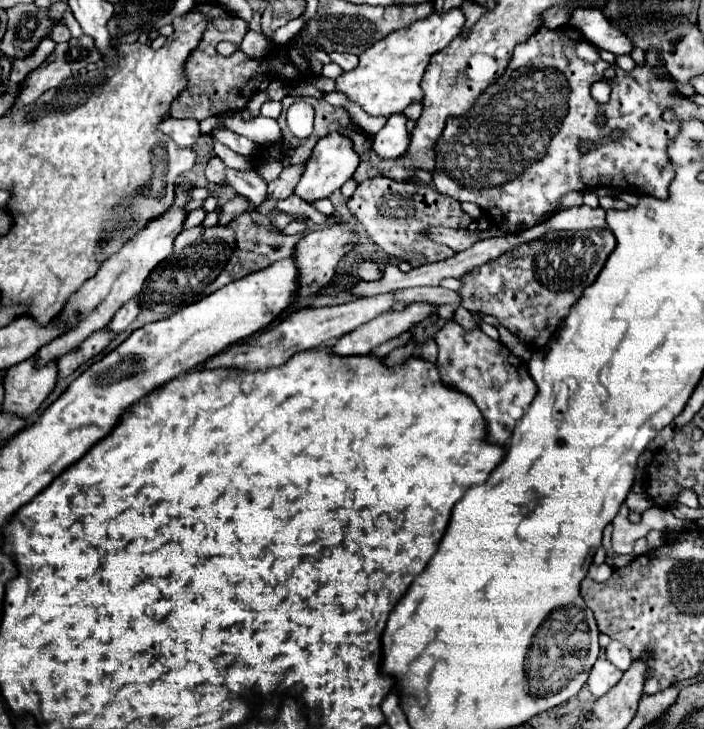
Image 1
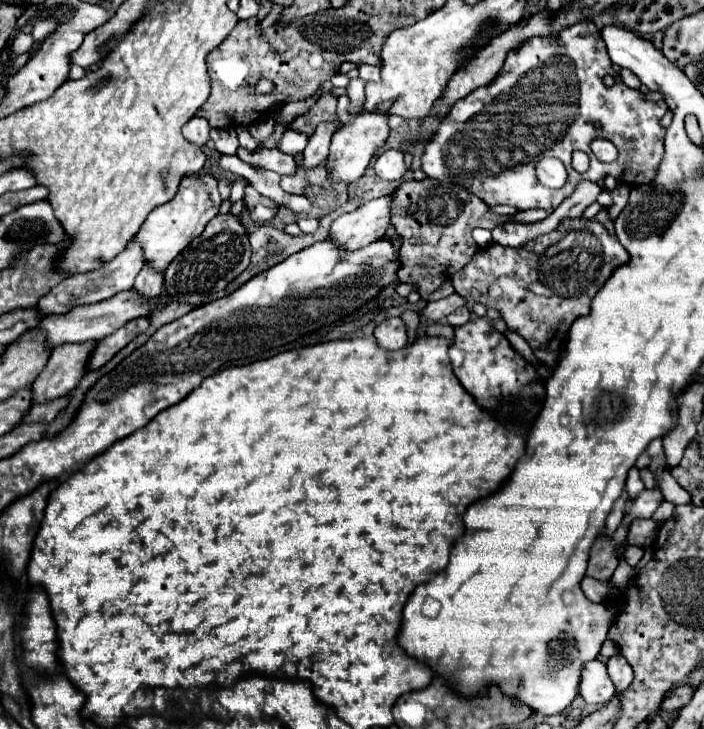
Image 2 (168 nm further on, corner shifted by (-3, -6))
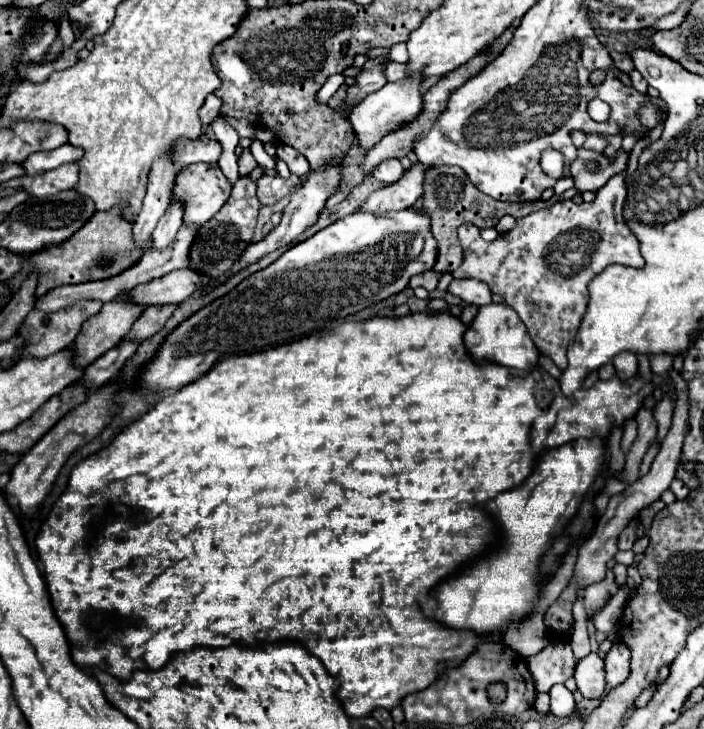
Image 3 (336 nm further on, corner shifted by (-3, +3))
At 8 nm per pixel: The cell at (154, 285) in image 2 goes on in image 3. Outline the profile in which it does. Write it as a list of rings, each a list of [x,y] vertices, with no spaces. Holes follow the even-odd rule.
[[[170,204],[168,210],[164,212],[164,216],[160,218],[156,232],[152,234],[152,248],[154,250],[168,248],[168,244],[172,244],[180,226],[182,226],[180,224],[180,208],[176,208],[176,204]]]

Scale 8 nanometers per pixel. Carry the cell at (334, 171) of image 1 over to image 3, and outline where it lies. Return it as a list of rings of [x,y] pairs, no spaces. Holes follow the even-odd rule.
[[[404,78],[392,84],[386,84],[384,88],[380,88],[378,92],[372,92],[368,98],[364,98],[358,106],[354,106],[348,112],[348,122],[352,126],[354,138],[358,140],[358,146],[368,152],[376,142],[380,142],[384,138],[384,134],[394,132],[396,128],[400,128],[402,124],[414,120],[414,116],[420,112],[422,108],[422,96],[418,92],[420,88],[420,80],[412,80],[412,78]]]

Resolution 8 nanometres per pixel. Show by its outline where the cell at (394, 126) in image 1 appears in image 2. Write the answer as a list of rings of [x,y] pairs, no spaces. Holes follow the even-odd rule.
[[[388,149],[384,151],[376,163],[374,163],[374,171],[380,179],[386,181],[398,181],[404,177],[406,167],[404,167],[404,153],[396,151],[396,149]]]

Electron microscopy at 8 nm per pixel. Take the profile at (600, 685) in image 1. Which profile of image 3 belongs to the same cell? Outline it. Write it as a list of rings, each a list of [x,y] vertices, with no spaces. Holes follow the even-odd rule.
[[[592,652],[576,664],[576,684],[584,698],[602,698],[606,690],[606,670],[600,654]]]

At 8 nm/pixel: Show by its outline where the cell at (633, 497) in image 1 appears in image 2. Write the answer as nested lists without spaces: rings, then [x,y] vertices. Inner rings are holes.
[[[636,519],[636,521],[630,525],[630,531],[628,531],[628,545],[652,547],[656,527],[658,527],[658,525],[656,525],[652,519]]]

